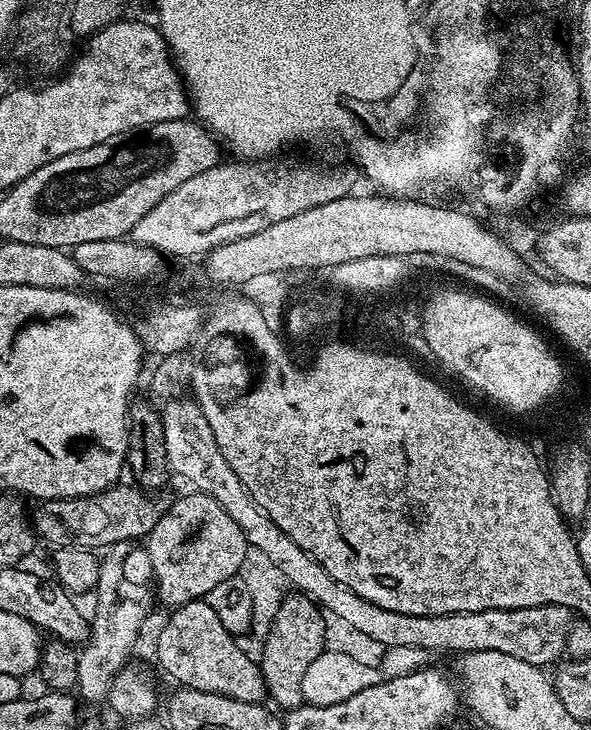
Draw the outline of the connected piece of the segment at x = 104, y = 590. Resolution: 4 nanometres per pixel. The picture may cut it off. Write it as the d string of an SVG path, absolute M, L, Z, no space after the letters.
M127 543L113 544L107 549L108 557L105 555L100 561L100 573L94 589L96 613L90 616L92 632L88 643L79 649L77 658L76 688L79 695L88 700L107 701L114 678L129 663L131 656L128 655L140 636L140 623L152 612L153 585L148 576L139 576L134 569L128 568L128 548Z

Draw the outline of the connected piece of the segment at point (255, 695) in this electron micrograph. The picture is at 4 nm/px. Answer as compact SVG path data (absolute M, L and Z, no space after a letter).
M204 598L186 601L171 614L173 616L169 618L168 625L161 630L160 637L156 640L156 660L162 671L169 672L177 680L177 685L203 692L217 692L251 704L261 703L265 699L266 689L261 665L255 659L252 661L236 645L237 637L226 630L222 619L218 618L218 614Z

